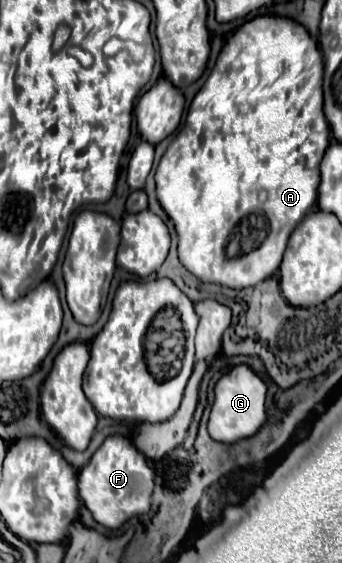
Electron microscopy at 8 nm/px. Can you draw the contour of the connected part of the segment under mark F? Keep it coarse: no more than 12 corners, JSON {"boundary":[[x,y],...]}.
{"boundary":[[108,436],[78,472],[92,518],[116,530],[150,510],[154,472]]}

